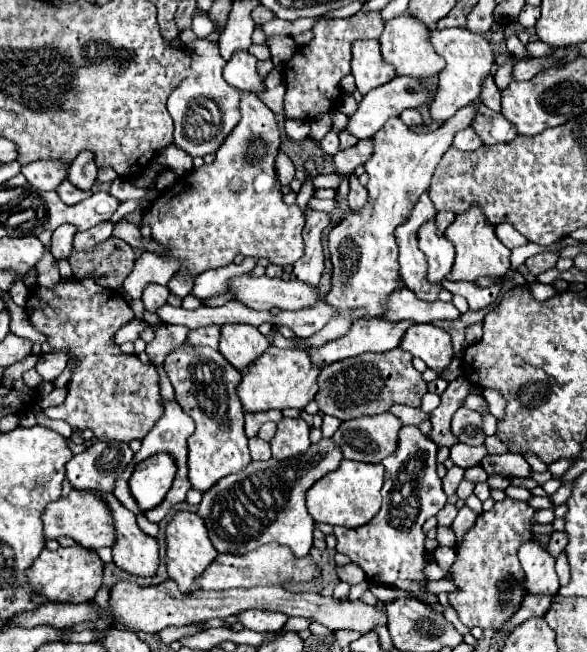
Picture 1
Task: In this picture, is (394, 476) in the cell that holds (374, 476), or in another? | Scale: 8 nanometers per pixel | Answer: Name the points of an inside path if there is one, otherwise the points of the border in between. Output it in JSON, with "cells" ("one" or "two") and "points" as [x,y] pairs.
{"cells":"two","points":[[381,463],[383,464],[383,467],[385,467],[385,481]]}

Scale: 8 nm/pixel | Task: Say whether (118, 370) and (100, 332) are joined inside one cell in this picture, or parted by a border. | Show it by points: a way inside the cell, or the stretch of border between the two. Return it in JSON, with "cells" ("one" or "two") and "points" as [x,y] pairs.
{"cells":"one","points":[[113,374]]}

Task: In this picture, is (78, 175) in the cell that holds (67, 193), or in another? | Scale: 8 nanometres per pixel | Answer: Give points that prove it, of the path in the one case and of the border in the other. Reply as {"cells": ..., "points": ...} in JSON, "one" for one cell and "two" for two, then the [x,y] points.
{"cells":"two","points":[[68,179],[75,187],[77,187],[78,190],[81,190],[82,192],[91,191]]}

